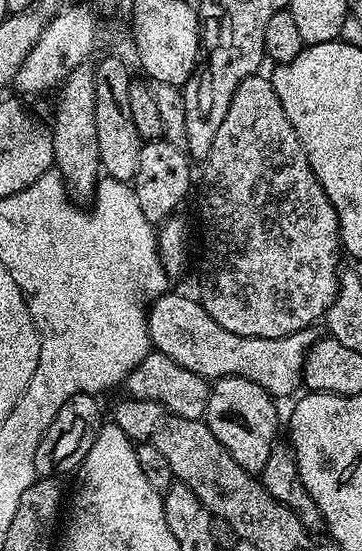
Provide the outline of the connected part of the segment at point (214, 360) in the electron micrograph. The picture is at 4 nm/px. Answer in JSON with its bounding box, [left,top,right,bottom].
[147,295,321,398]

